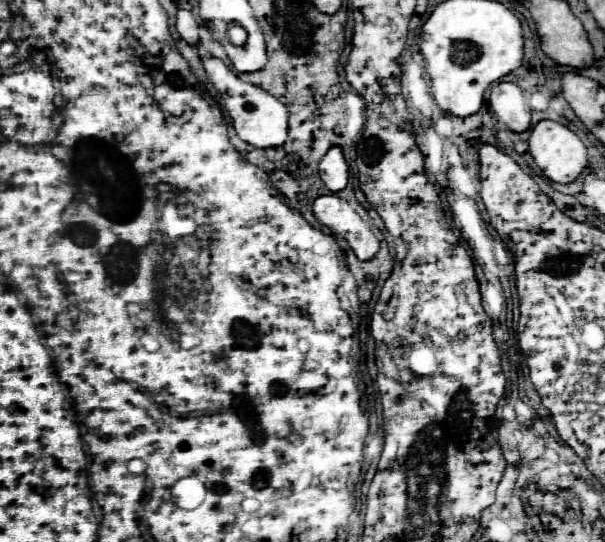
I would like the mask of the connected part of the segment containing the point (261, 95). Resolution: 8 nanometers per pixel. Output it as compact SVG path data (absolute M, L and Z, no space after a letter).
M204 57L202 63L204 63L204 69L208 73L208 79L218 89L218 93L220 93L220 97L228 109L228 115L232 117L232 123L234 123L238 137L244 139L246 143L250 143L254 147L262 147L262 149L280 147L288 137L288 111L286 111L286 107L276 97L266 93L264 89L242 81L236 73L232 73L224 65L222 59Z

